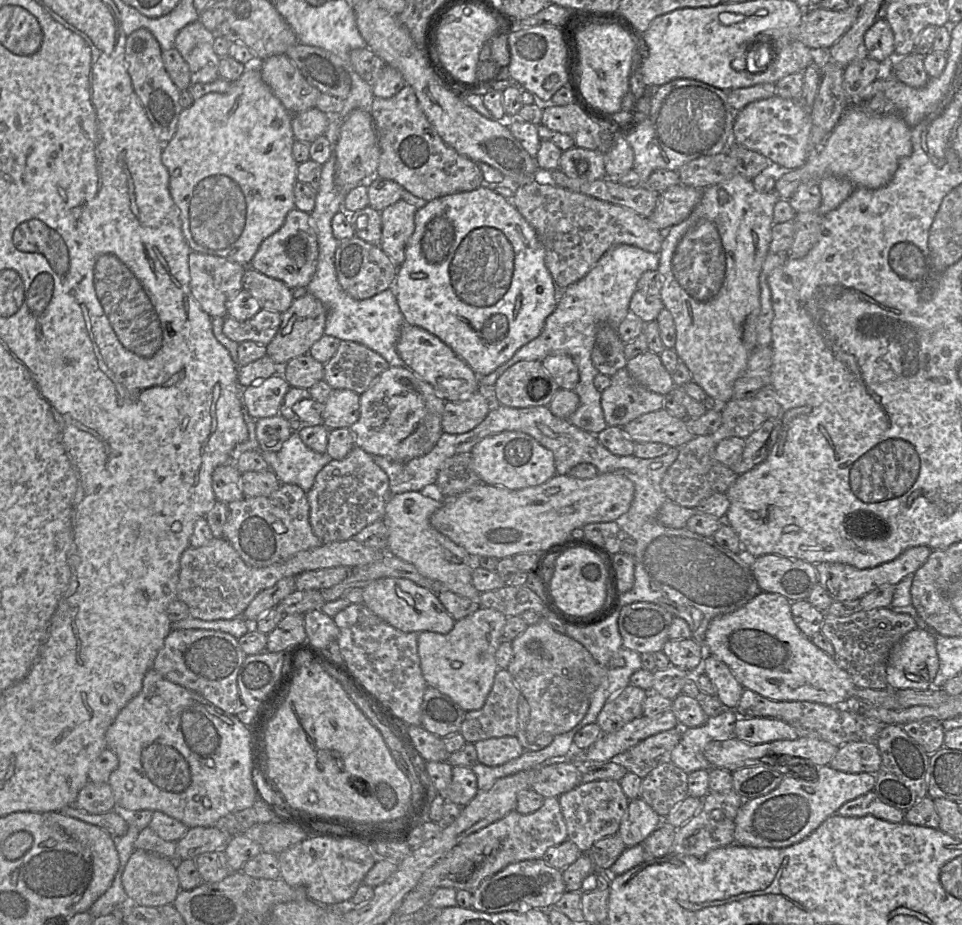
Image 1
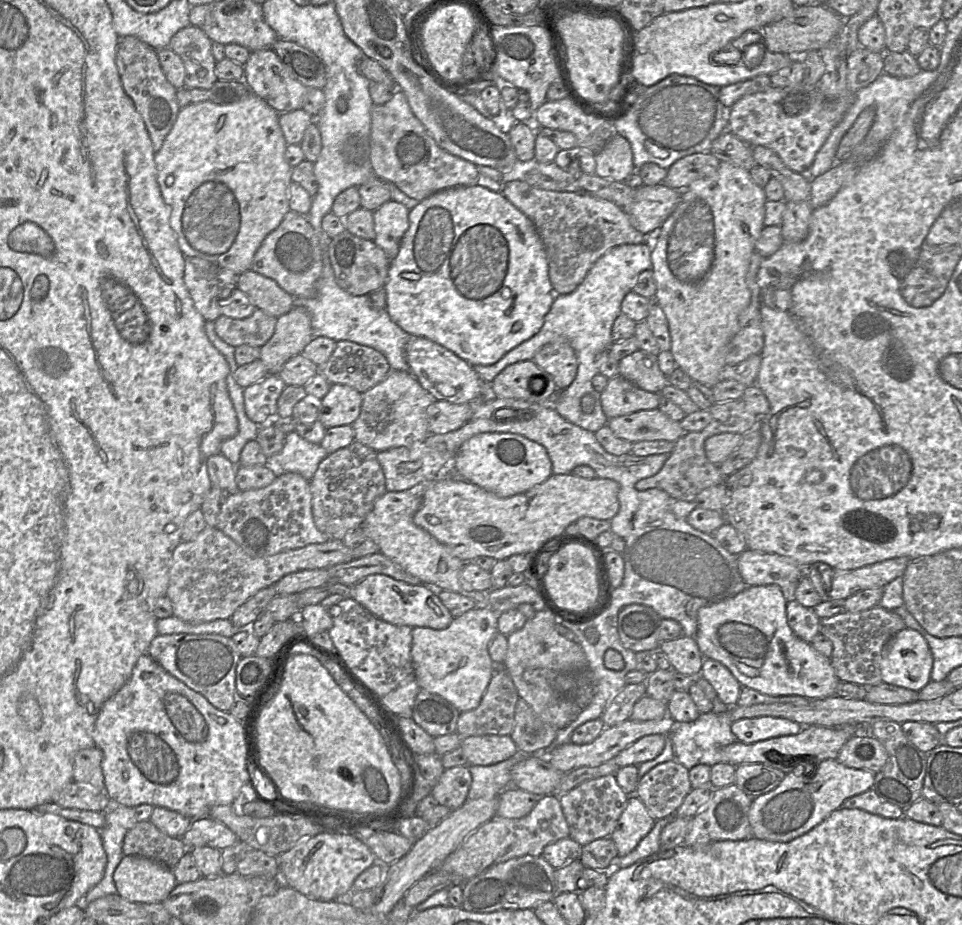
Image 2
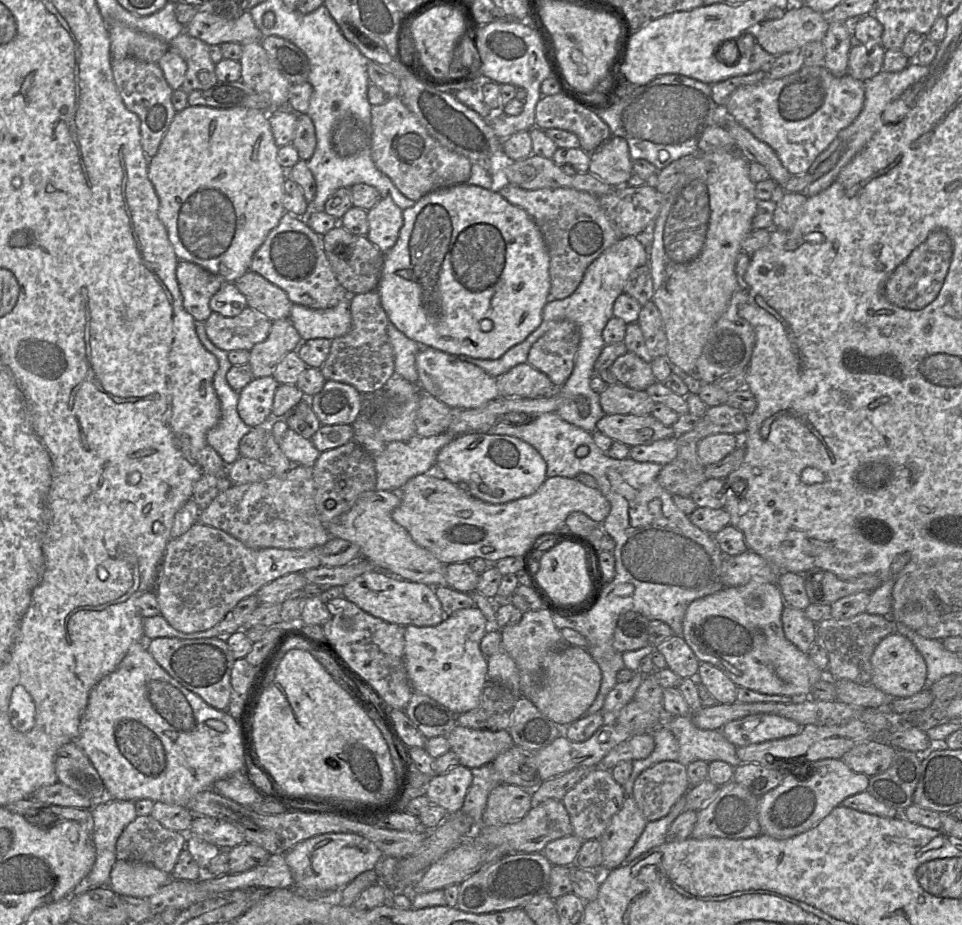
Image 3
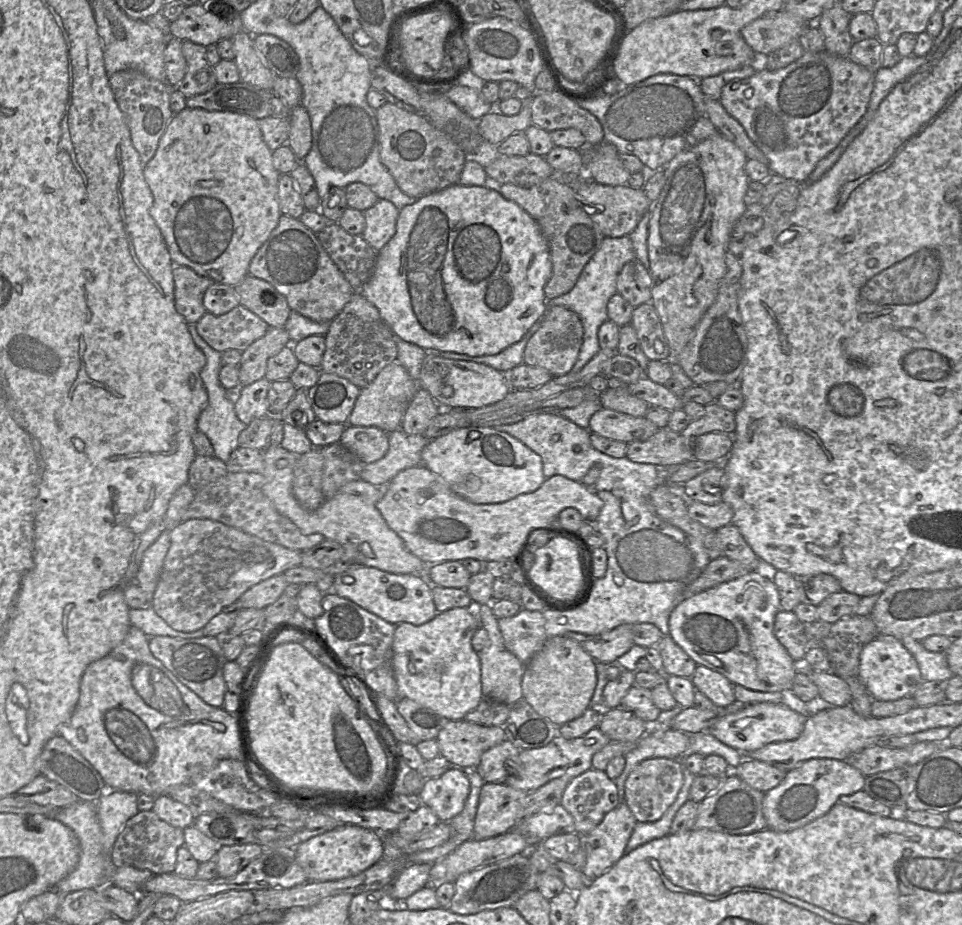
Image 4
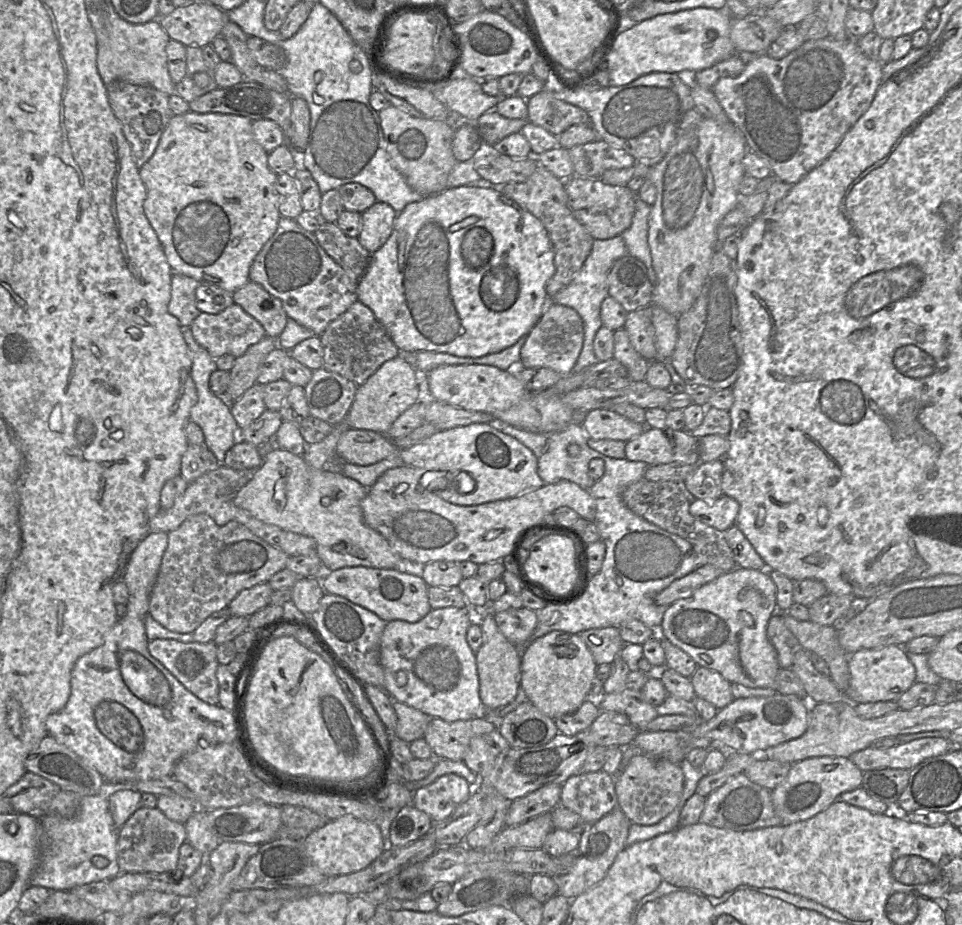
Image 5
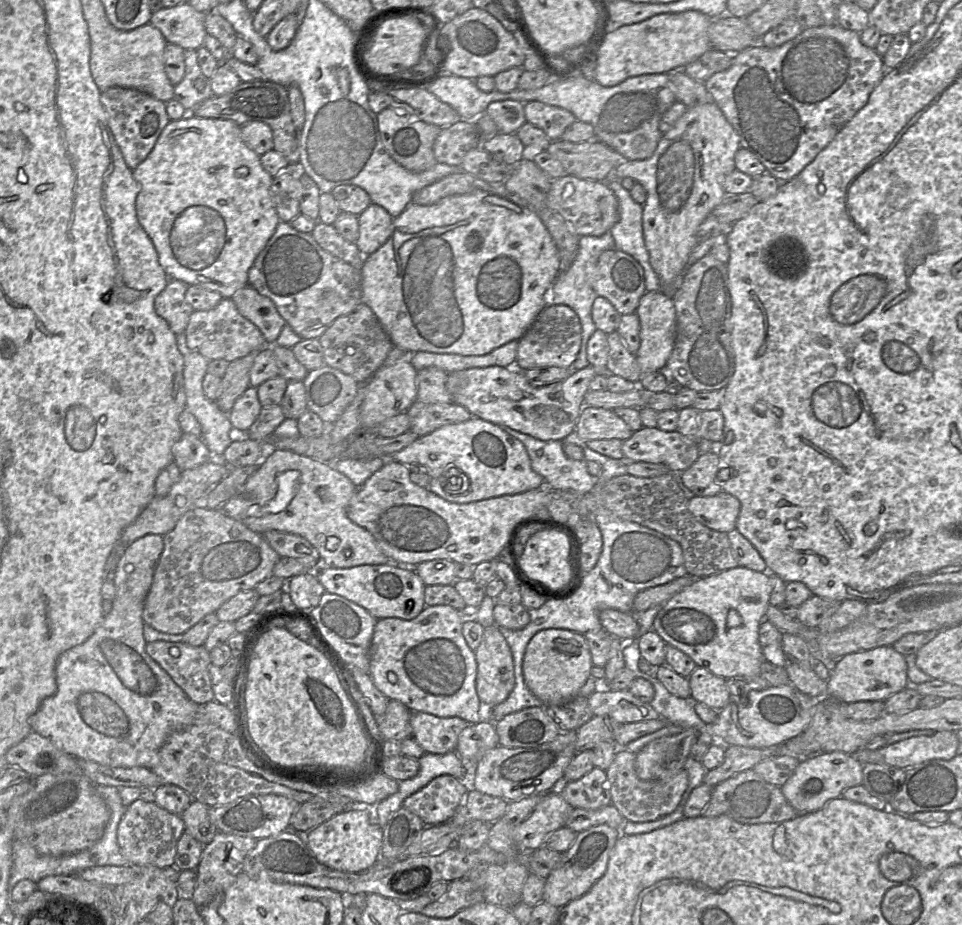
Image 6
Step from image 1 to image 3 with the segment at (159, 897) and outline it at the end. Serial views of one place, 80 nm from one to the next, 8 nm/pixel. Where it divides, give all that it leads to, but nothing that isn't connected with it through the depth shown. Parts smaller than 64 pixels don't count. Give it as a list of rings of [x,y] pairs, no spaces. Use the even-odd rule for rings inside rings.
[[[117,860],[110,874],[109,887],[119,895],[148,899],[160,888],[166,886],[172,879],[171,874],[168,874],[151,864],[137,861]]]

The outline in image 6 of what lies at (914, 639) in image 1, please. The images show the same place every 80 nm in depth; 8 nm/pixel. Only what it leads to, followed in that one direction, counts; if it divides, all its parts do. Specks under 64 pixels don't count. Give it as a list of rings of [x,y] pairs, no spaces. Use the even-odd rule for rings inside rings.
[[[893,646],[850,653],[836,660],[827,681],[827,695],[846,704],[859,701],[885,701],[909,686],[906,657]]]

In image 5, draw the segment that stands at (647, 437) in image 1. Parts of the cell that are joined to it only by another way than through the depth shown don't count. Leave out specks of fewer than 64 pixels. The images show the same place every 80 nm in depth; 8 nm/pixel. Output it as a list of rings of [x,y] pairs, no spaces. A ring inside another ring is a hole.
[[[596,408],[586,412],[581,425],[590,438],[623,442],[639,436],[646,429],[645,424],[636,423],[606,408]]]

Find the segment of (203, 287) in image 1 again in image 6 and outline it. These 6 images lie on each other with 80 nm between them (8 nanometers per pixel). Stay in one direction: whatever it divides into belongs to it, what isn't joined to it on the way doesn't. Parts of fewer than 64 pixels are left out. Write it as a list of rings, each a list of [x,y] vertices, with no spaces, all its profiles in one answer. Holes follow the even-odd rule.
[[[170,279],[165,289],[154,300],[156,313],[167,321],[176,335],[185,331],[194,311],[185,300],[188,286],[189,284],[181,280]]]

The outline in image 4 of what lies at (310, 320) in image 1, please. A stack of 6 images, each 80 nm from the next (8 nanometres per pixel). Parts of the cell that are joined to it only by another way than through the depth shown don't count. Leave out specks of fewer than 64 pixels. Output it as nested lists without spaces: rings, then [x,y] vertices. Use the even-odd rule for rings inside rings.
[[[270,327],[264,336],[250,344],[239,363],[239,386],[247,386],[265,376],[267,361],[284,347],[293,346],[285,327]]]

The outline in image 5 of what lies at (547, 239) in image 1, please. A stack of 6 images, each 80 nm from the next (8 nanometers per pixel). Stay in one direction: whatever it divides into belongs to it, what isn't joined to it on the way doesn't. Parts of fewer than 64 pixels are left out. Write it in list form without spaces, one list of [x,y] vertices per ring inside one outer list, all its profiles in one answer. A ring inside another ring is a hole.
[[[538,166],[526,181],[508,182],[497,191],[538,218],[546,229],[554,249],[555,265],[555,272],[546,285],[546,293],[548,297],[553,297],[571,283],[590,254],[594,242],[594,238],[574,217],[568,206],[565,181],[557,178],[543,166]]]

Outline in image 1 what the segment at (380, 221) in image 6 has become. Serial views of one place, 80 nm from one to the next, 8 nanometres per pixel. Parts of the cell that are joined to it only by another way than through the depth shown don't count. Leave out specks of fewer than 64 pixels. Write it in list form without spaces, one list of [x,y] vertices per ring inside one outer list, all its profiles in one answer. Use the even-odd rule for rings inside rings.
[[[400,199],[380,212],[382,237],[379,246],[397,267],[405,260],[405,248],[415,229],[416,211],[415,206]]]

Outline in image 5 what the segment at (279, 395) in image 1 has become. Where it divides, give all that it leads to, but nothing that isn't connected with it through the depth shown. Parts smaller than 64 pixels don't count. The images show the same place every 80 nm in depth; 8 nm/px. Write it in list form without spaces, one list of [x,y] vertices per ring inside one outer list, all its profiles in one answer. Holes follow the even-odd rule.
[[[255,383],[231,404],[231,413],[240,429],[257,419],[267,408],[263,400],[264,385]]]

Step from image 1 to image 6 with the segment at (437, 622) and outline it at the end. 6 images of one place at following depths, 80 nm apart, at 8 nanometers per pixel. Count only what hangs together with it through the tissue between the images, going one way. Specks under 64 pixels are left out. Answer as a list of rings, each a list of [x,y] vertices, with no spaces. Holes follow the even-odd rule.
[[[390,562],[377,565],[358,565],[350,568],[319,566],[315,570],[318,581],[326,592],[333,593],[365,608],[374,618],[412,620],[424,609],[425,584],[413,571],[399,568]]]

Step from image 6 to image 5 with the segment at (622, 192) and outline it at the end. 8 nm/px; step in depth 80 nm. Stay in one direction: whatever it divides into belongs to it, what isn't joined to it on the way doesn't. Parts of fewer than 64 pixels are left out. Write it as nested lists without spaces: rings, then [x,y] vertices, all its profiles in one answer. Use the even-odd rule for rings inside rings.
[[[635,195],[635,213],[630,227],[621,236],[624,239],[627,254],[642,261],[652,285],[656,283],[656,274],[652,267],[650,248],[648,245],[648,217],[651,206]]]

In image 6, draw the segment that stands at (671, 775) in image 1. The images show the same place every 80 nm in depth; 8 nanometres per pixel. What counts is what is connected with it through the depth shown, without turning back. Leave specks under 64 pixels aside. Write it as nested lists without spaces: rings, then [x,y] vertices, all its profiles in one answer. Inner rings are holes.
[[[619,748],[614,761],[606,770],[612,804],[626,820],[648,822],[672,813],[679,805],[688,787],[688,771],[684,768],[670,779],[645,781],[638,777],[635,770],[636,754]]]

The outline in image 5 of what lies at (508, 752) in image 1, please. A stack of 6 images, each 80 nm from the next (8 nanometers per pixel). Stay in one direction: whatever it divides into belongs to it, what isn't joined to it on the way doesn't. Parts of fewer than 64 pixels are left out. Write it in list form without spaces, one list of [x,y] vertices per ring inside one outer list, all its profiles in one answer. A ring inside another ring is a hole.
[[[435,717],[429,721],[423,739],[430,746],[433,757],[464,761],[471,740],[497,729],[496,724],[484,717],[452,722]]]

